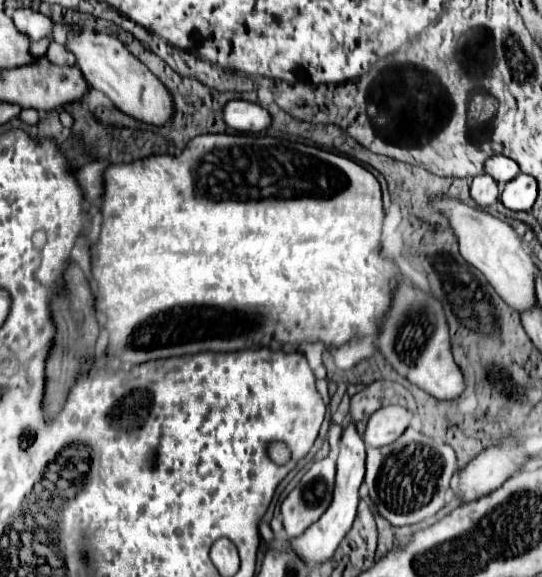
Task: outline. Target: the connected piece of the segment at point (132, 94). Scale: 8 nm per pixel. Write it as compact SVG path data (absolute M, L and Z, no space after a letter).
M95 31L73 33L67 49L75 55L77 67L83 71L87 83L93 89L103 91L123 113L155 127L163 127L173 119L175 105L171 91L167 91L167 87L163 87L163 83L159 83L159 79L155 79L155 75L139 59L135 59L135 55L131 55L117 37Z

